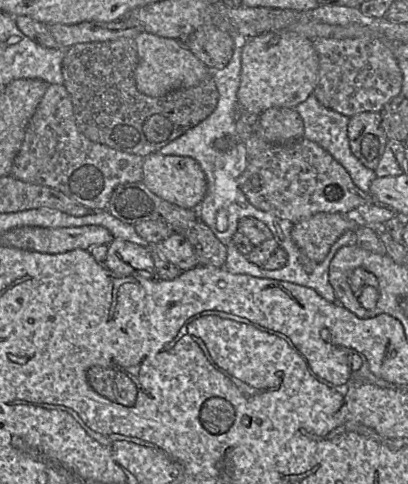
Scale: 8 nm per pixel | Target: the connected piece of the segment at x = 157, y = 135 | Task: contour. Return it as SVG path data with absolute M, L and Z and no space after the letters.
M134 39L80 43L65 49L63 85L71 98L76 124L90 140L112 149L146 158L206 119L217 106L219 94L212 73L194 87L161 97L141 93L135 82L138 54Z

